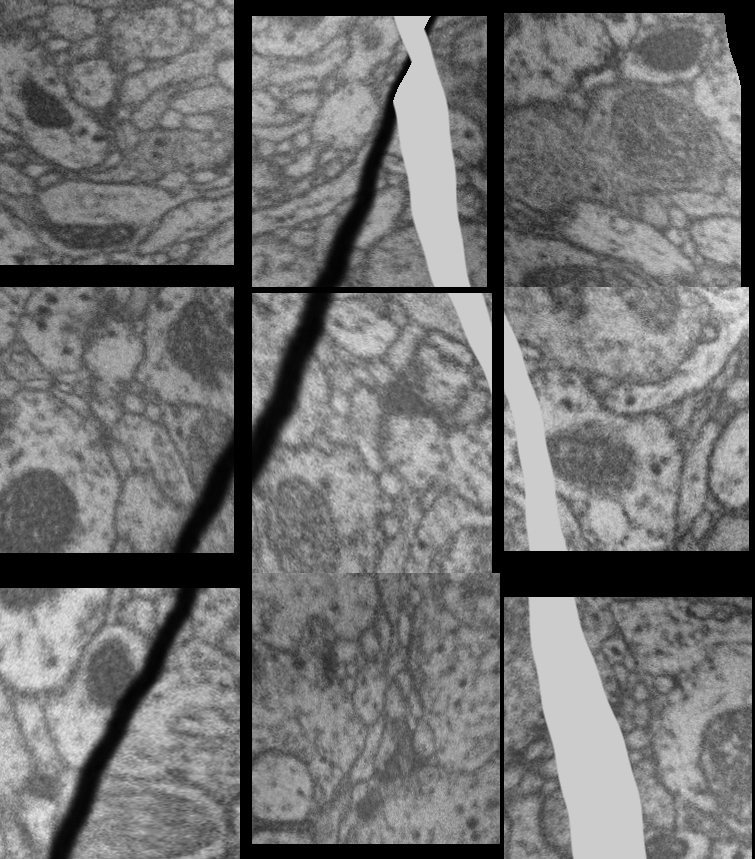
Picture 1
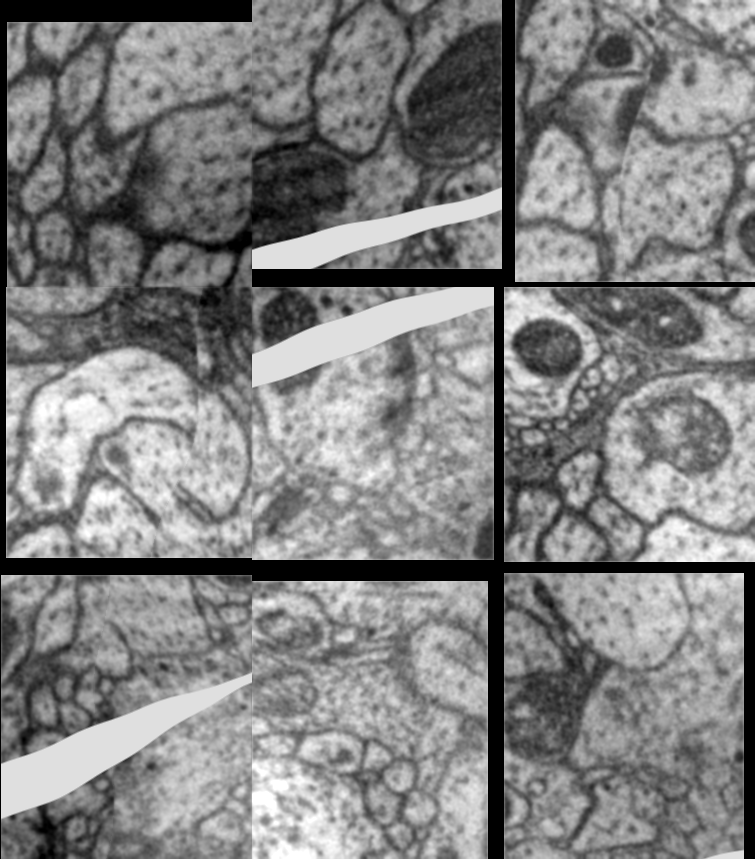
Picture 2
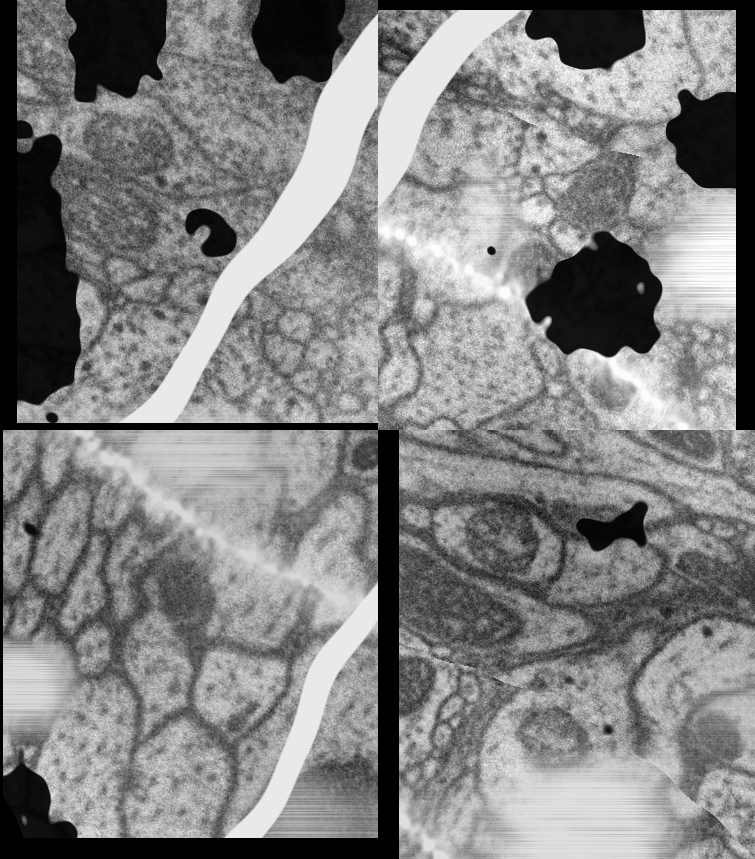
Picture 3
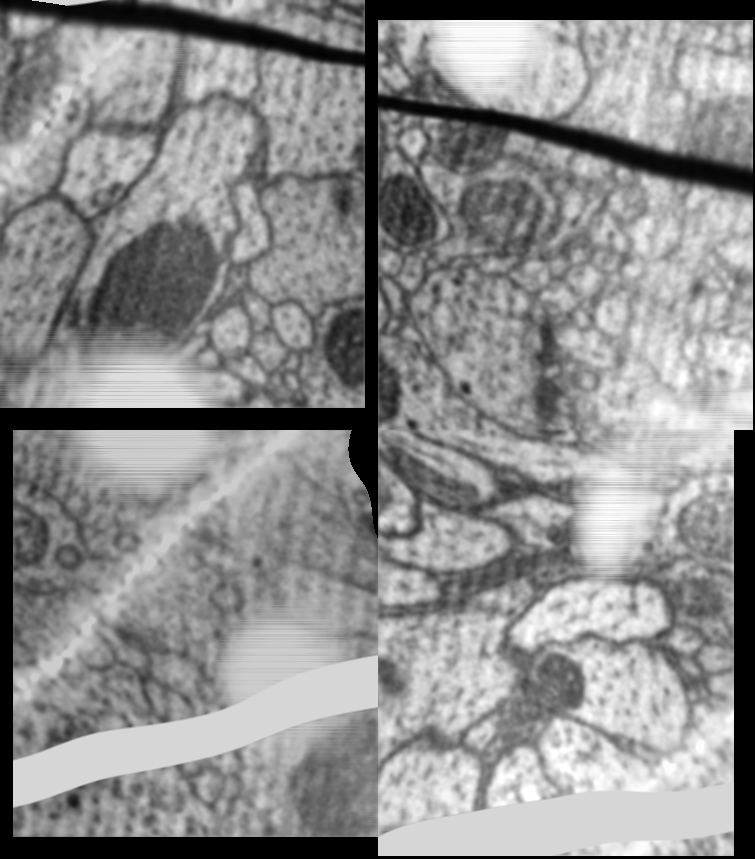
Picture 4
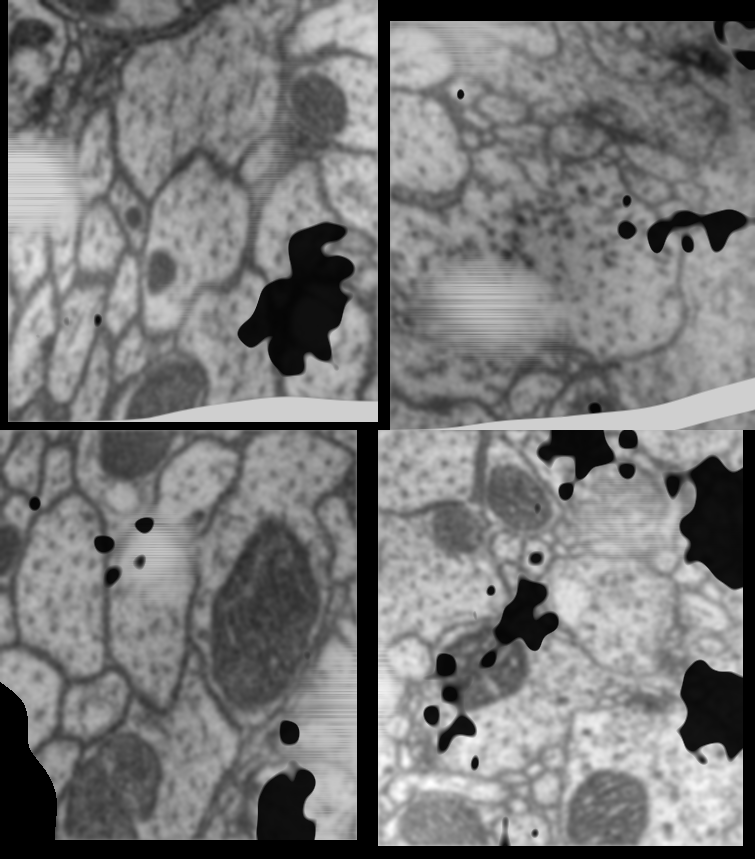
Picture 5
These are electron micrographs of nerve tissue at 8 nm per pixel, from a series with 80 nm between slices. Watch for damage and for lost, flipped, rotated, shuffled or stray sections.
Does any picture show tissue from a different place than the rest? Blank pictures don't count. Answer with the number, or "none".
1

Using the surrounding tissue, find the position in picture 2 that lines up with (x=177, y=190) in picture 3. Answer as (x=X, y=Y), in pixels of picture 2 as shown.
(x=330, y=665)

